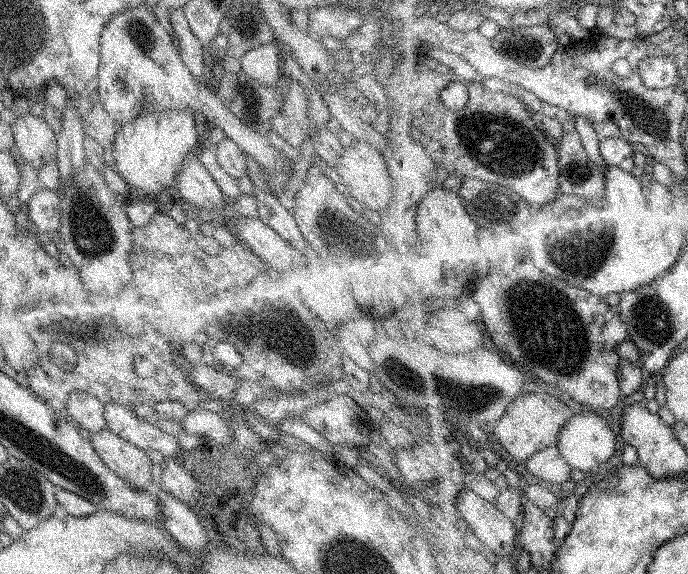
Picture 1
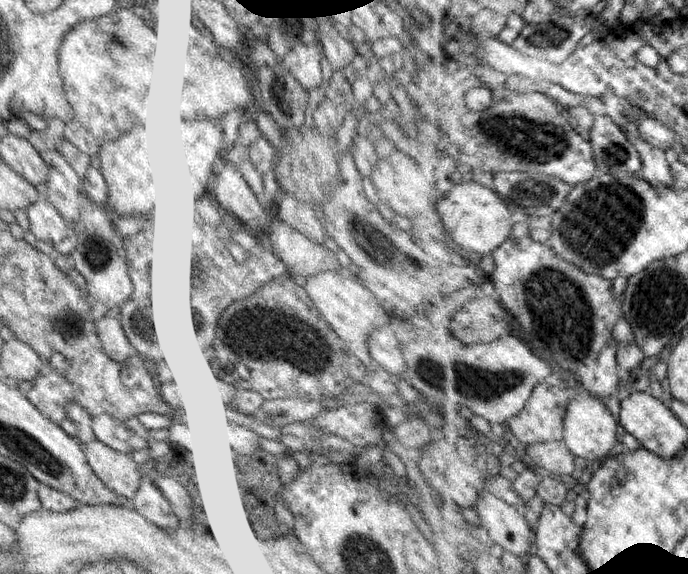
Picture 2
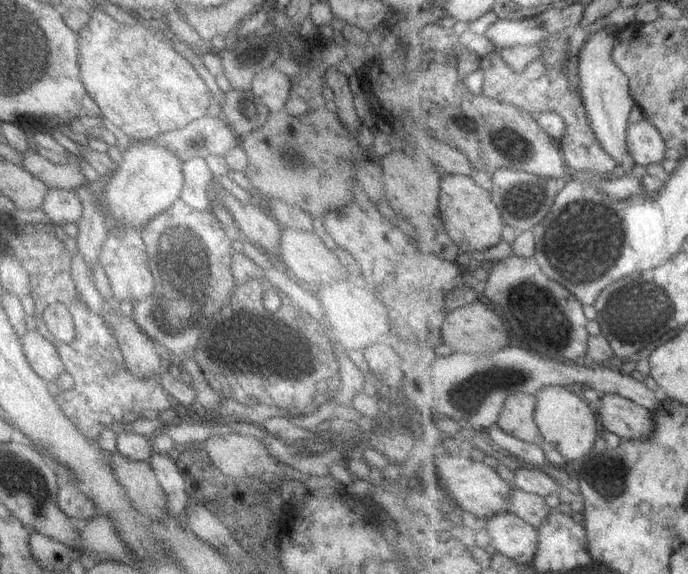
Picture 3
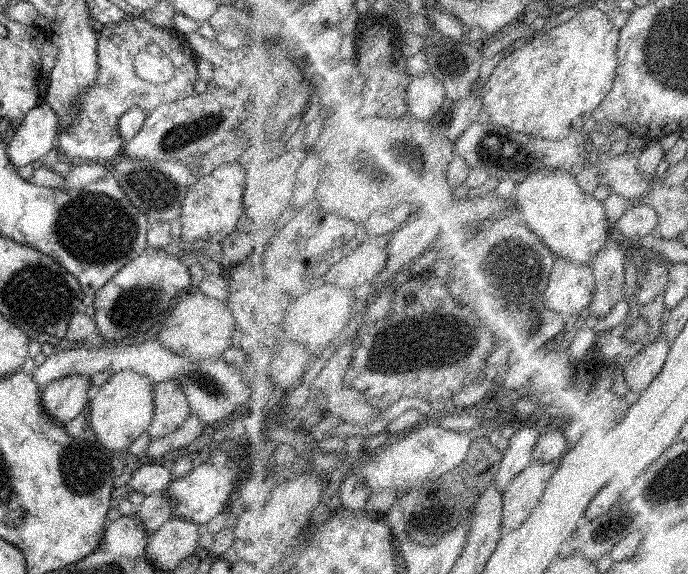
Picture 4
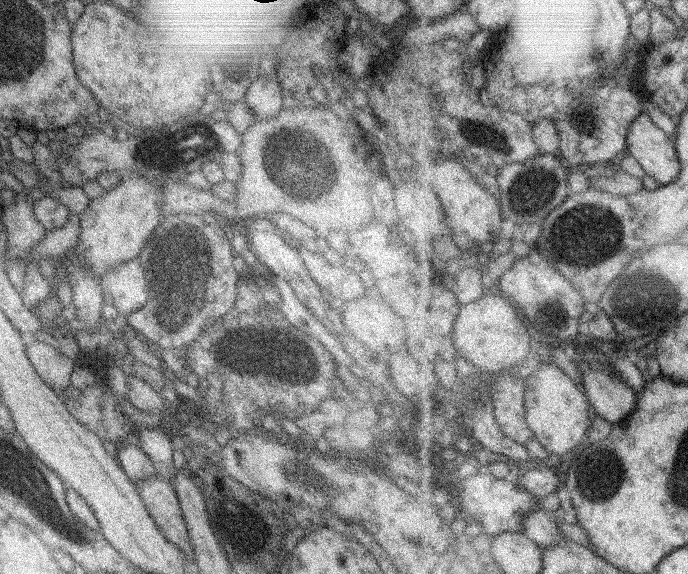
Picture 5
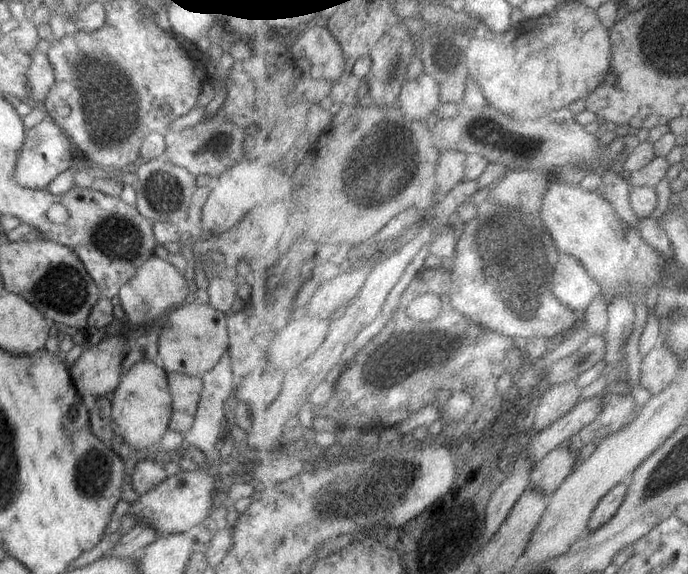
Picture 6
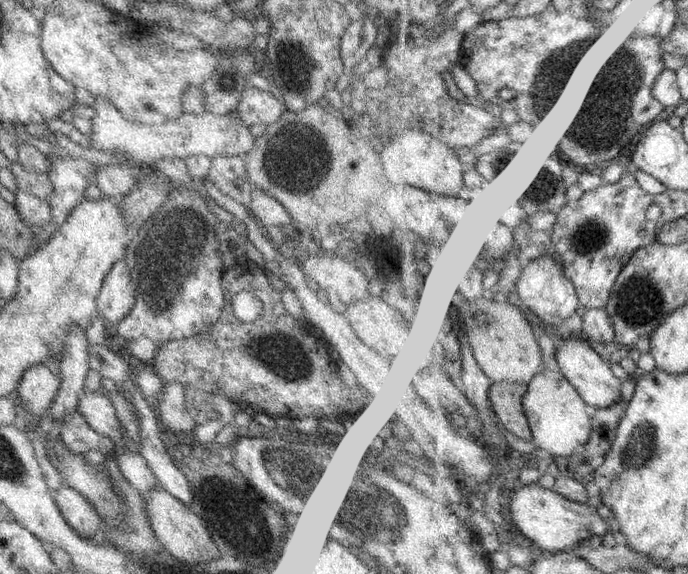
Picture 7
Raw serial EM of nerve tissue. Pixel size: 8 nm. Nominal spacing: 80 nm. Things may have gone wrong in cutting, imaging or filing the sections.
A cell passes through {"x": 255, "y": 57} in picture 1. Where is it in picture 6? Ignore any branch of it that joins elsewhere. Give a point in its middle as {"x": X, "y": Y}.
{"x": 421, "y": 98}

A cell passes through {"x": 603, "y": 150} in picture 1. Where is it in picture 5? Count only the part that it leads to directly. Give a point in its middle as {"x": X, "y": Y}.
{"x": 657, "y": 154}

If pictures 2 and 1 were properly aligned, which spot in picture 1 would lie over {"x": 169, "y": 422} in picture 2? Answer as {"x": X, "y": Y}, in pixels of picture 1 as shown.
{"x": 194, "y": 411}

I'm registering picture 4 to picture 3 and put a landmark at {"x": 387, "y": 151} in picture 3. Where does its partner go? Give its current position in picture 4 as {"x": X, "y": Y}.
{"x": 291, "y": 147}

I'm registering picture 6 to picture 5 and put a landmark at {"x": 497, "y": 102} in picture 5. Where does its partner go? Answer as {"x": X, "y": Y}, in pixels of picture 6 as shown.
{"x": 193, "y": 112}

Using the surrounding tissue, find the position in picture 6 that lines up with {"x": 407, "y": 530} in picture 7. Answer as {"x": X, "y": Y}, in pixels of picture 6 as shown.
{"x": 299, "y": 515}

